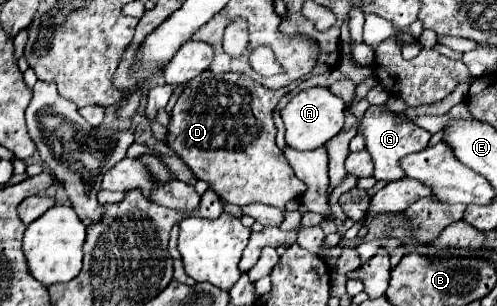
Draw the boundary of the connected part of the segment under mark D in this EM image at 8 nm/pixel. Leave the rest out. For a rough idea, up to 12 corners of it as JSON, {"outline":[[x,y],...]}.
{"outline":[[200,73],[182,91],[166,145],[238,207],[285,213],[283,230],[321,251],[286,203],[304,195],[278,149],[284,89]]}

